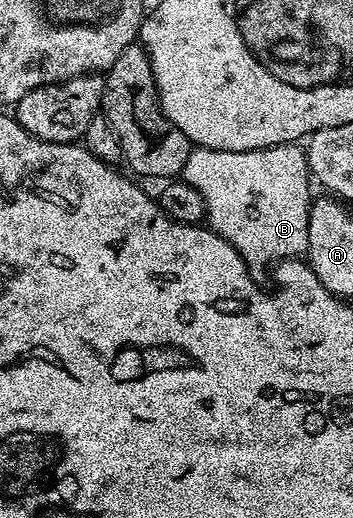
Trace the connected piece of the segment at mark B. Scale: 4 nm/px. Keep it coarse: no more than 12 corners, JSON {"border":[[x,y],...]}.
{"border":[[193,147],[179,173],[256,267],[302,256],[311,191],[253,189],[241,152]]}

